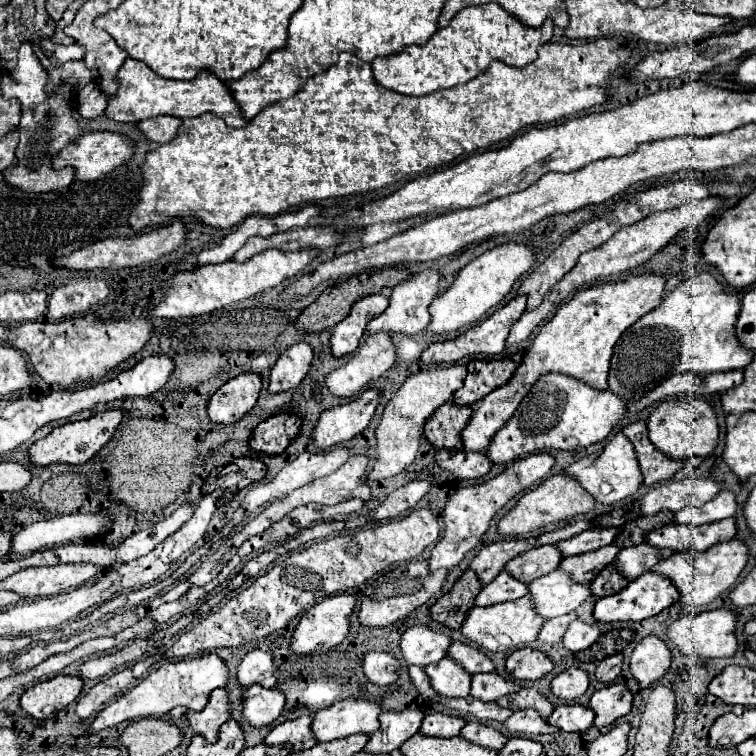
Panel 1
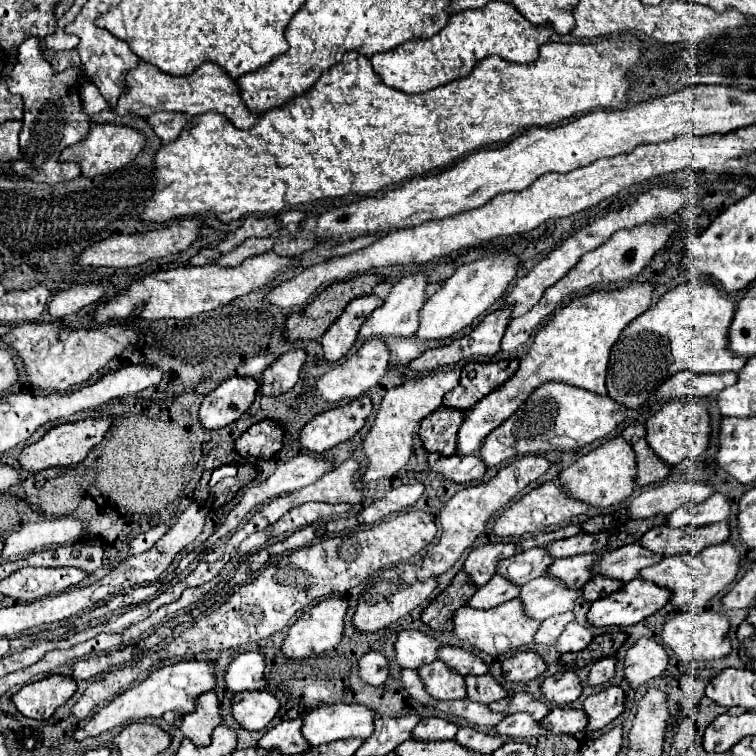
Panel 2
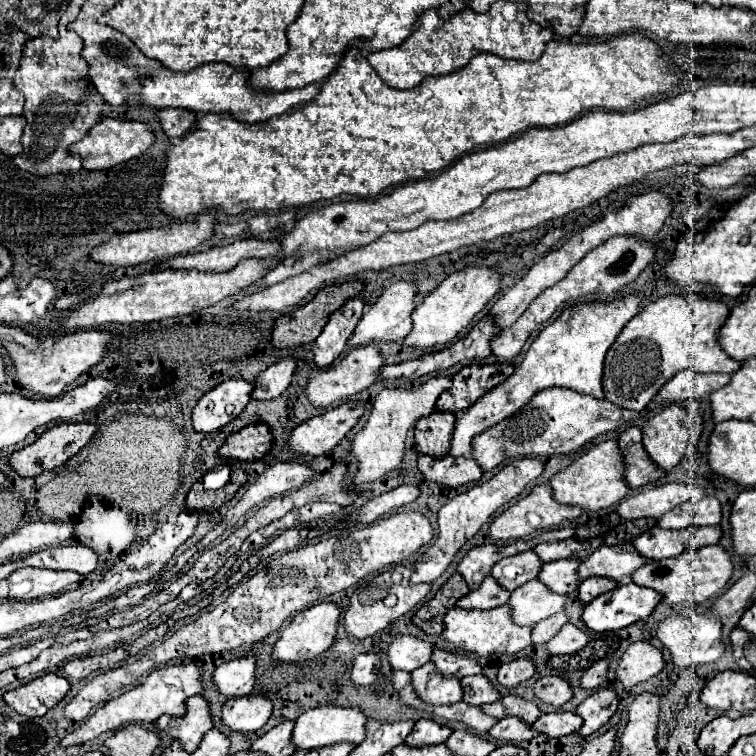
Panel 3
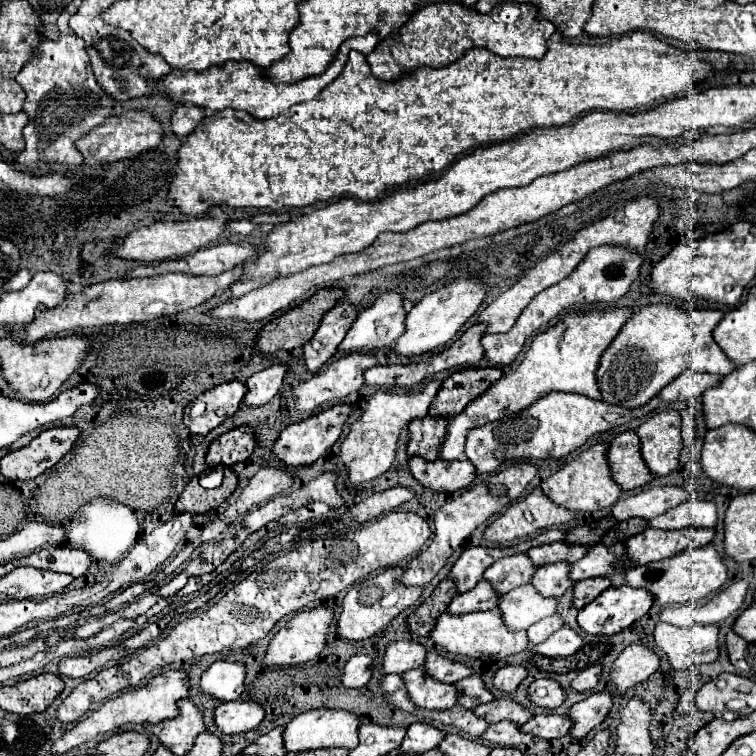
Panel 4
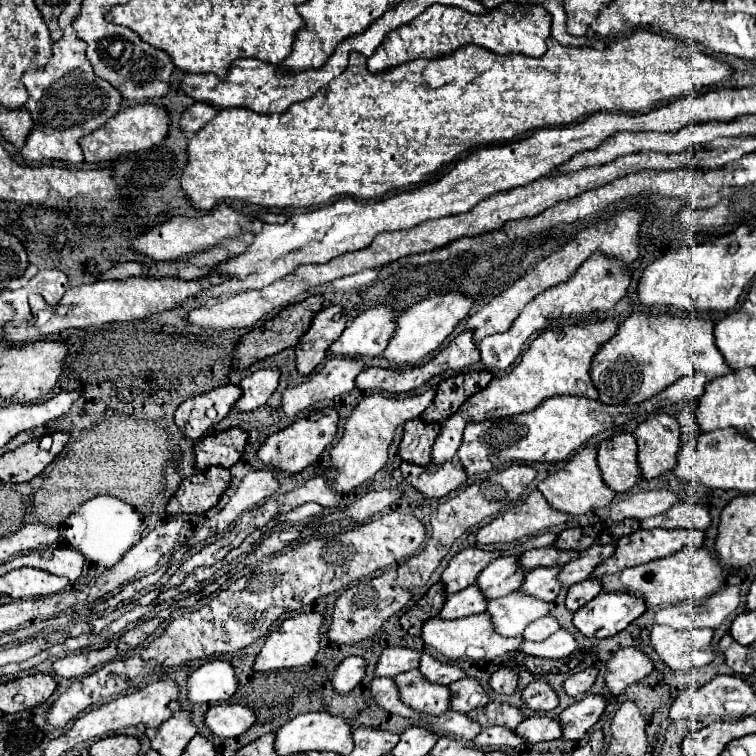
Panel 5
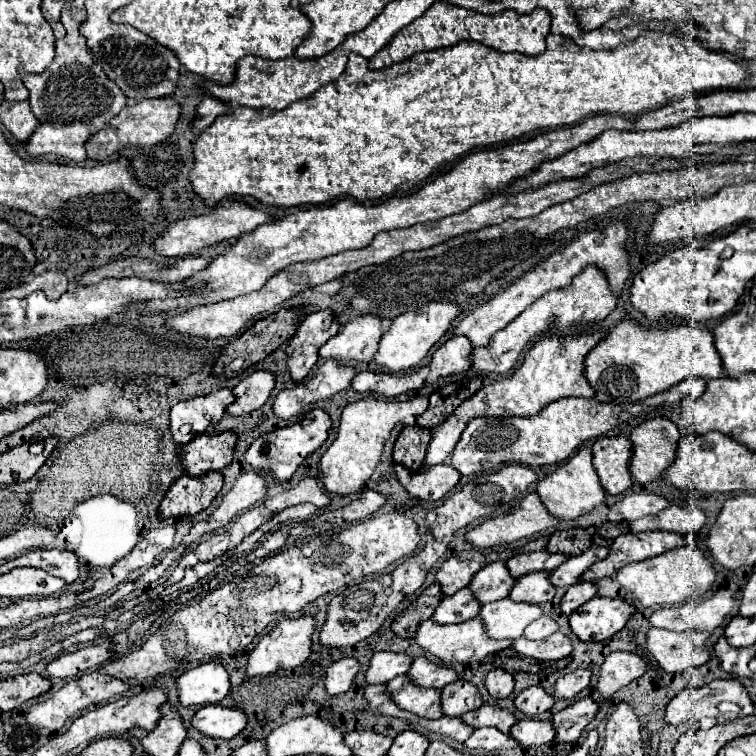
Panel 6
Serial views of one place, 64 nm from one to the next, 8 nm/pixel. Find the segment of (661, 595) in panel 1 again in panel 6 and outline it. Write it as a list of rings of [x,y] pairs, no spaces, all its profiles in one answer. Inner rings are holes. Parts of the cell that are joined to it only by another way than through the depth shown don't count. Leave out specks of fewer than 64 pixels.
[[[596,596],[570,616],[570,626],[582,642],[602,642],[620,632],[632,614],[636,608],[626,600]]]

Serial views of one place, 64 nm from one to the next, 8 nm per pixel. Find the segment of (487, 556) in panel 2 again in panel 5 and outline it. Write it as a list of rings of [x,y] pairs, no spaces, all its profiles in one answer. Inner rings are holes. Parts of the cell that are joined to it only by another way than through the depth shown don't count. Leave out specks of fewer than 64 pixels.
[[[466,548],[460,554],[456,554],[450,560],[448,568],[442,572],[442,582],[446,584],[448,594],[460,592],[460,590],[468,588],[470,584],[474,584],[478,578],[478,572],[484,570],[494,560],[492,554],[498,554],[498,552],[486,552],[480,548]]]

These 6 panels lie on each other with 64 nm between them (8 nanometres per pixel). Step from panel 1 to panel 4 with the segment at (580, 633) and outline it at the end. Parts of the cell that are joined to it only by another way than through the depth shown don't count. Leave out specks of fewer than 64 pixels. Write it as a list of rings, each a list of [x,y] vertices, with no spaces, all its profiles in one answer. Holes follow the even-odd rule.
[[[562,626],[558,632],[554,632],[546,642],[532,646],[532,652],[542,654],[542,656],[572,656],[574,652],[578,652],[584,646],[584,640],[578,636],[578,632],[574,632],[570,626]]]

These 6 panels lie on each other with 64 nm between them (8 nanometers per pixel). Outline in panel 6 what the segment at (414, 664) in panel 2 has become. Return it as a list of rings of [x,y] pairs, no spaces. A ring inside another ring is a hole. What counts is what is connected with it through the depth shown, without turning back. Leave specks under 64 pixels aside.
[[[376,652],[366,670],[368,684],[384,684],[400,674],[406,674],[412,666],[412,658],[408,654],[398,652]]]

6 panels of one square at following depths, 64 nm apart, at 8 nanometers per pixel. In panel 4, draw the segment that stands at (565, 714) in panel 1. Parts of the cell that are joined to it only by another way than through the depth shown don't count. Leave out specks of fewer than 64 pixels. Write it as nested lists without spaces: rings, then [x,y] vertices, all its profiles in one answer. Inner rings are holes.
[[[542,714],[542,716],[534,716],[532,720],[528,720],[522,730],[528,734],[534,734],[538,738],[544,740],[552,740],[552,738],[560,738],[566,736],[572,728],[572,718],[568,716],[558,716],[558,714]]]

